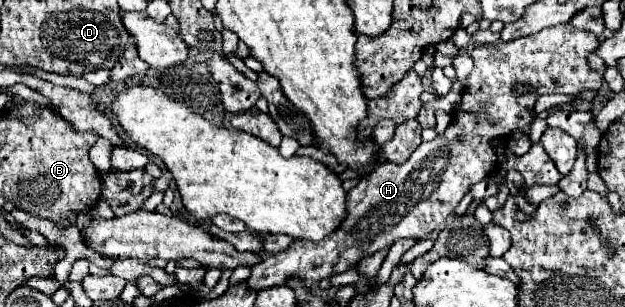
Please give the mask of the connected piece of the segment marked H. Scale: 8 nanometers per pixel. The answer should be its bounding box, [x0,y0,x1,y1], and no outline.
[248,24,602,290]

